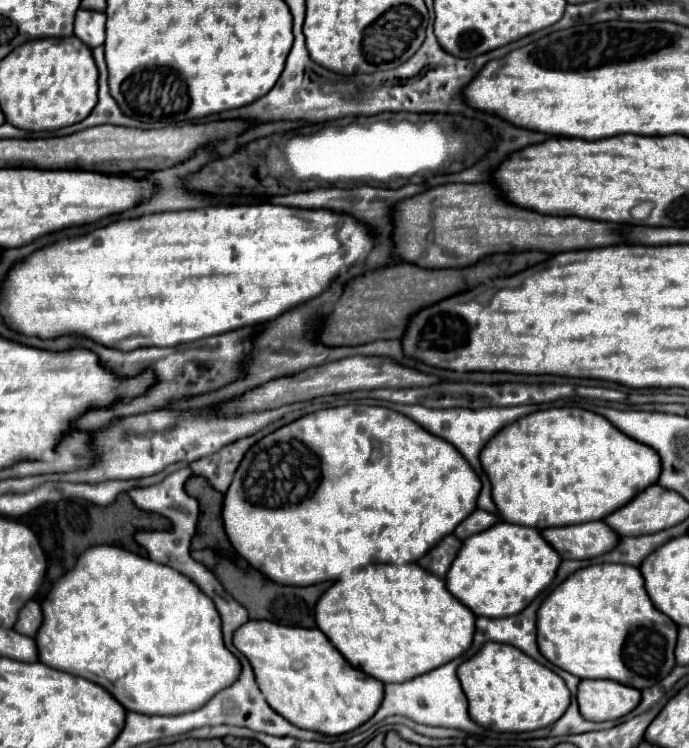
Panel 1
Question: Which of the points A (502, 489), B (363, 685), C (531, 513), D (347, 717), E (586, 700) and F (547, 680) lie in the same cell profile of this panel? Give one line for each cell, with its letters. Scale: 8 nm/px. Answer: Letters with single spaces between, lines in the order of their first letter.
A C
B D
E
F

